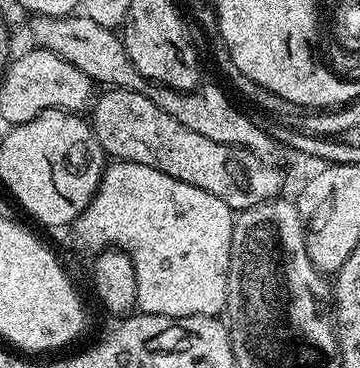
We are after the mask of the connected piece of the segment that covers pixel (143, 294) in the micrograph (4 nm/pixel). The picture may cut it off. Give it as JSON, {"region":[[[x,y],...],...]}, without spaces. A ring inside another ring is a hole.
{"region":[[[112,160],[103,170],[103,178],[85,211],[73,223],[75,241],[79,245],[88,245],[91,251],[114,247],[125,251],[133,263],[133,271],[137,271],[137,305],[144,313],[165,315],[166,317],[219,317],[227,307],[227,276],[229,275],[229,247],[233,239],[233,211],[217,195],[209,195],[209,191],[201,191],[201,187],[193,187],[193,183],[181,183],[181,179],[173,179],[173,175],[165,175],[165,171],[157,171],[153,167],[145,167],[145,163]]]}

